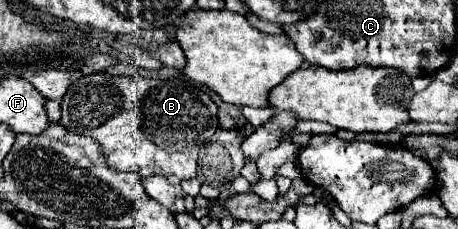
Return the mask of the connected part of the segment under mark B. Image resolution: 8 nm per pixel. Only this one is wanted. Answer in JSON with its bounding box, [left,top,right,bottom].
[61,73,217,185]

